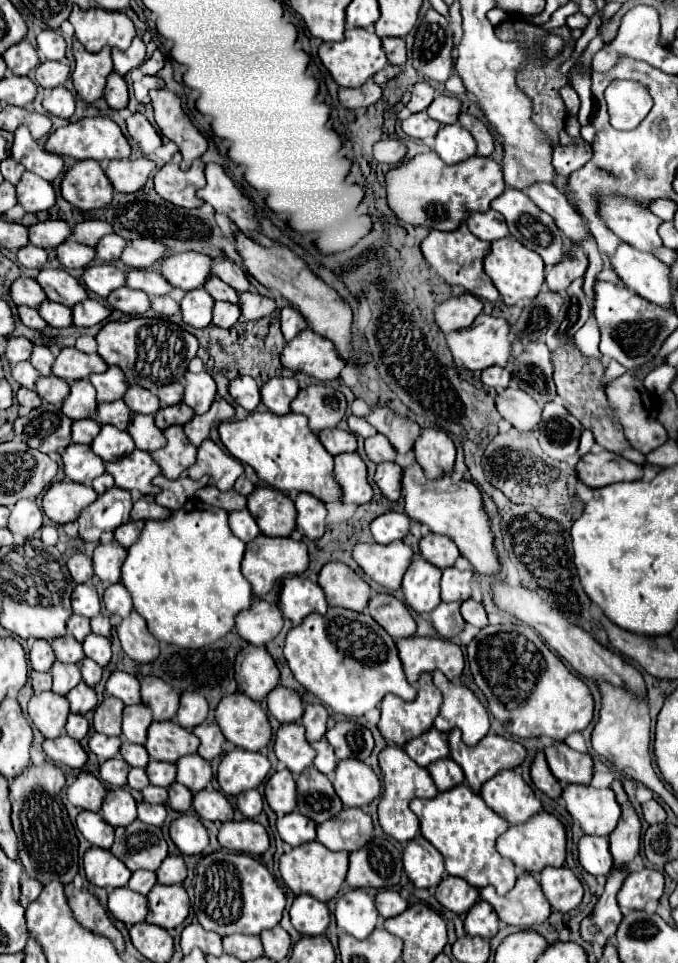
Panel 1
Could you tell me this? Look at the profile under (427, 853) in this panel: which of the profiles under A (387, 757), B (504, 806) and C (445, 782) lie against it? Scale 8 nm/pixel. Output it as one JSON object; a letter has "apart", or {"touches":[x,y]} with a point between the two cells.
{"A":{"touches":[411,839]},"B":"apart","C":"apart"}

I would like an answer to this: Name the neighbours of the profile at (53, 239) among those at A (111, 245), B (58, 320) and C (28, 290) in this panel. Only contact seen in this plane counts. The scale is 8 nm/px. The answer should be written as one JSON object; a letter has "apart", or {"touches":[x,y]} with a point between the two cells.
{"A":"apart","B":"apart","C":"apart"}

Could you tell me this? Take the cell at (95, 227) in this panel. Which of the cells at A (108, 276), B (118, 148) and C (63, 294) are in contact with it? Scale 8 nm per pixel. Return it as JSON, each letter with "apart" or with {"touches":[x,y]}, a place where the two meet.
{"A":"apart","B":"apart","C":"apart"}

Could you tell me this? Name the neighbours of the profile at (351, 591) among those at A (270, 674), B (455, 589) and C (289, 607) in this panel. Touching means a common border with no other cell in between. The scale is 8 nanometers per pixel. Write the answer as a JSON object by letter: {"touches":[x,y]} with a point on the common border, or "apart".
{"A":"apart","B":"apart","C":{"touches":[322,591]}}

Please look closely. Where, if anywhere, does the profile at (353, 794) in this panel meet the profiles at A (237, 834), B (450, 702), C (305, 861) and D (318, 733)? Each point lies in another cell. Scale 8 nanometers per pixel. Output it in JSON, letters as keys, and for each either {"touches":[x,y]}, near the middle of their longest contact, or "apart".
{"A":"apart","B":"apart","C":"apart","D":"apart"}

